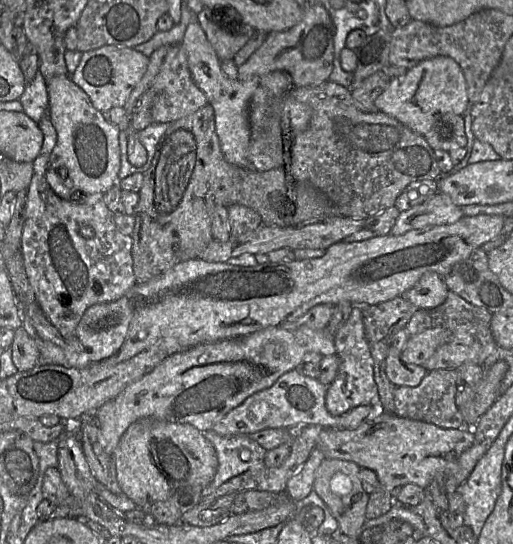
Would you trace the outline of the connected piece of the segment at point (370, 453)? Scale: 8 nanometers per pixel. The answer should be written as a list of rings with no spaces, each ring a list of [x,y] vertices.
[[[377,411],[372,418],[368,418],[366,421],[362,422],[355,429],[323,429],[319,434],[316,447],[323,452],[325,458],[354,462],[361,468],[369,468],[376,473],[379,481],[379,487],[376,489],[376,491],[374,491],[372,494],[369,495],[369,500],[366,508],[366,520],[367,520],[367,519],[374,519],[380,517],[386,514],[392,508],[394,504],[394,497],[391,491],[395,487],[404,486],[406,484],[416,484],[427,490],[428,486],[430,485],[436,473],[439,471],[445,472],[447,469],[449,469],[455,462],[458,461],[461,454],[472,446],[473,442],[474,442],[473,428],[461,428],[461,429],[441,428],[431,423],[419,420],[412,420],[410,418],[398,417],[395,414],[387,413],[385,411]]]

